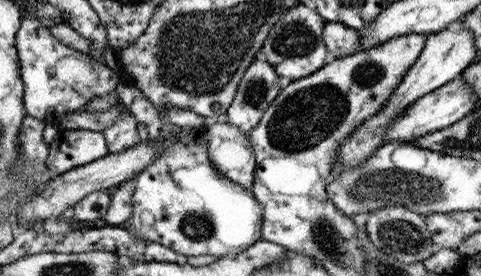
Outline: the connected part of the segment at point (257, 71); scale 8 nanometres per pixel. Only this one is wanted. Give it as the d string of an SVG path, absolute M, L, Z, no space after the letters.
M263 57L254 58L238 88L230 108L218 120L232 124L247 136L260 122L264 111L280 94L279 75Z

